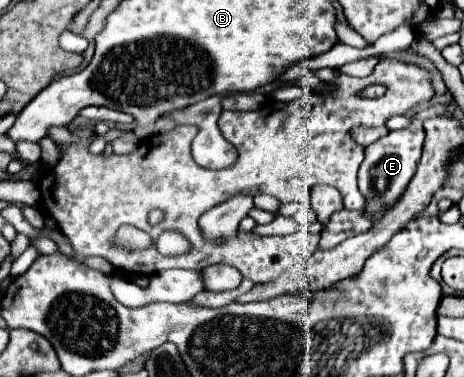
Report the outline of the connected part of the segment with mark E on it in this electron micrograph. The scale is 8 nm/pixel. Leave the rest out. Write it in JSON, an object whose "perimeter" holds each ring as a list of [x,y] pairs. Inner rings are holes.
{"perimeter":[[[437,104],[427,110],[421,110],[413,116],[413,122],[409,128],[391,130],[387,136],[383,136],[377,142],[367,146],[365,160],[359,168],[359,188],[367,198],[367,208],[365,208],[367,214],[371,214],[373,218],[381,216],[385,212],[385,208],[395,204],[397,196],[401,196],[401,192],[405,192],[405,184],[409,184],[409,180],[413,178],[417,160],[421,158],[421,144],[425,140],[425,132],[421,132],[421,124],[423,124],[423,120],[436,117],[445,109],[446,105]]]}

